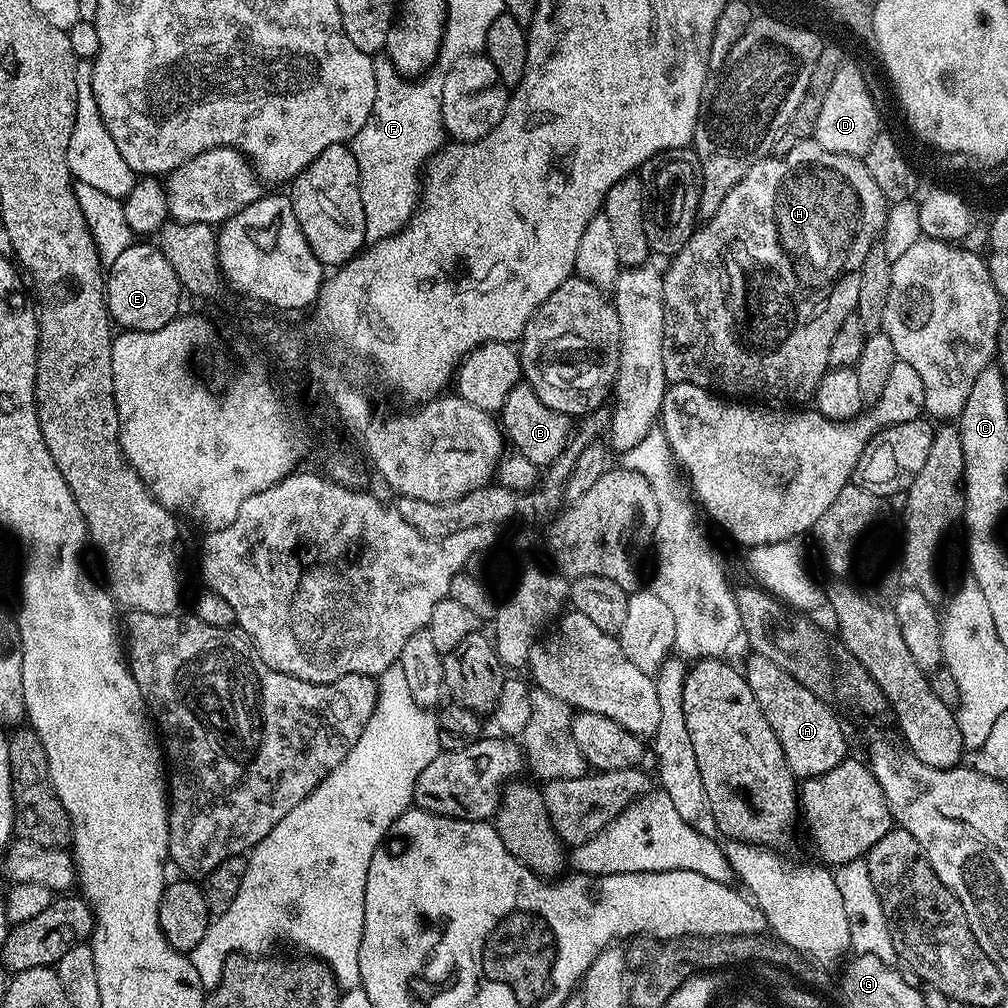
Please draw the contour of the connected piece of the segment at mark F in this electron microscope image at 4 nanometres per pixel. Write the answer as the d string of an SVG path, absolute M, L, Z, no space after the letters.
M380 54L372 61L376 75L374 106L366 126L358 130L356 137L350 141L354 158L358 162L360 175L360 193L362 210L366 214L365 241L385 240L388 236L403 231L412 215L415 214L422 195L422 173L426 165L446 144L446 133L442 122L442 110L438 88L433 84L415 84L415 79L401 75L392 65L387 55Z

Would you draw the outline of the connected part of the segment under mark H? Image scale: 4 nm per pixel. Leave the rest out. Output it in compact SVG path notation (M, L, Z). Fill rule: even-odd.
M804 138L789 150L785 156L772 156L758 161L751 170L749 170L742 178L742 182L738 182L738 186L734 186L734 190L730 190L730 194L726 194L726 198L722 202L722 206L718 206L716 213L703 221L702 226L697 227L692 233L692 237L686 242L684 249L677 256L671 257L672 264L667 269L663 269L664 278L664 349L662 350L662 366L669 384L693 384L699 388L706 388L713 394L723 394L728 398L747 398L752 402L779 402L784 406L804 406L804 404L813 399L816 394L816 388L822 382L822 378L830 371L830 346L834 340L834 336L838 333L838 328L842 326L842 322L846 321L848 315L855 313L856 303L858 302L858 286L859 274L862 270L862 264L866 260L867 252L872 244L877 243L880 231L885 231L888 223L889 202L882 194L882 190L878 190L878 182L874 182L874 178L870 178L870 170L866 170L863 159L859 156L847 156L846 154L834 154L830 150L826 150L822 146L818 146L818 142L814 138Z

